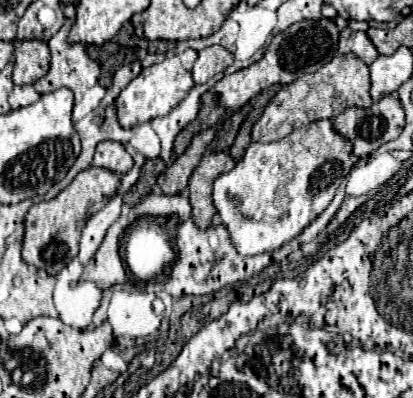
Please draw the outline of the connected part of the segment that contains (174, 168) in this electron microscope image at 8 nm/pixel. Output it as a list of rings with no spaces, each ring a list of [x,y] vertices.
[[[210,128],[196,134],[192,138],[190,146],[186,148],[186,152],[182,156],[178,156],[174,160],[174,164],[170,168],[166,168],[164,174],[158,176],[158,186],[162,188],[164,194],[178,194],[186,188],[192,170],[198,166],[204,150],[212,142],[212,138],[214,138],[214,130],[210,130]]]

